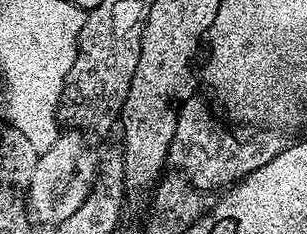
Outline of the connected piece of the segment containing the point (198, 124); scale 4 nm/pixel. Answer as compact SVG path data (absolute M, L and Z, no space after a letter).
M195 96L180 108L168 161L175 171L189 178L192 185L197 186L199 190L211 192L210 190L216 190L220 186L229 188L256 172L256 168L264 168L264 164L276 160L276 156L280 156L280 152L286 149L287 139L282 139L285 137L279 131L269 128L255 129L247 133L250 135L241 142L229 130L229 125L222 126L223 119L216 113L215 107L207 102L201 96Z

